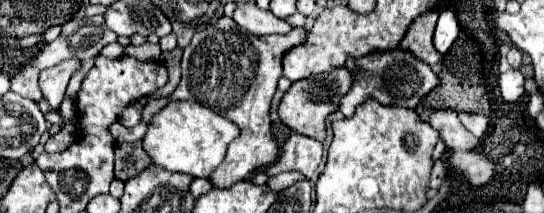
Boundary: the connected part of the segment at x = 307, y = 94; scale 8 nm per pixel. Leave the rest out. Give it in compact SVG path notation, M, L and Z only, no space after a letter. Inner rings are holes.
M334 69L332 73L316 75L316 77L292 83L292 87L286 91L286 95L282 97L280 107L278 107L280 121L288 129L298 131L300 135L324 141L324 137L326 137L324 117L338 109L338 101L340 101L340 97L344 97L348 93L350 85L352 85L352 75L348 69Z

